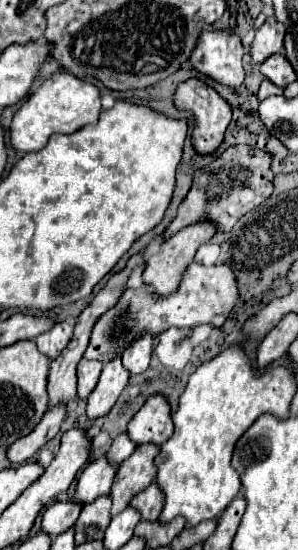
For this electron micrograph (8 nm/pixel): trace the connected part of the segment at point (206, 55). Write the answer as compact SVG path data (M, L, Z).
M204 29L190 57L192 65L212 79L238 87L244 81L244 47L240 37L228 29Z

